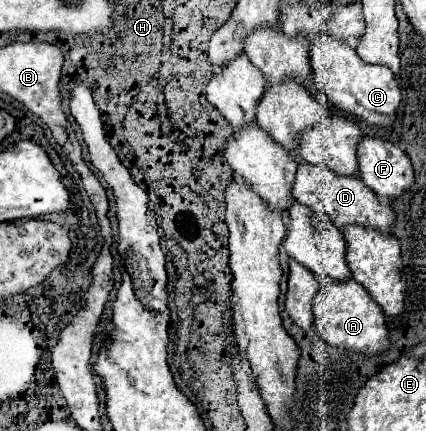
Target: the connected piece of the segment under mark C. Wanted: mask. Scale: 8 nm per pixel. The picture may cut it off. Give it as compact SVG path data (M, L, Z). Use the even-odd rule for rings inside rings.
M318 33L310 43L310 63L318 89L328 95L336 109L356 115L370 125L390 127L394 123L402 93L394 73L388 67L360 61L354 47L350 47L346 41L340 41L338 37L332 37L330 33Z

